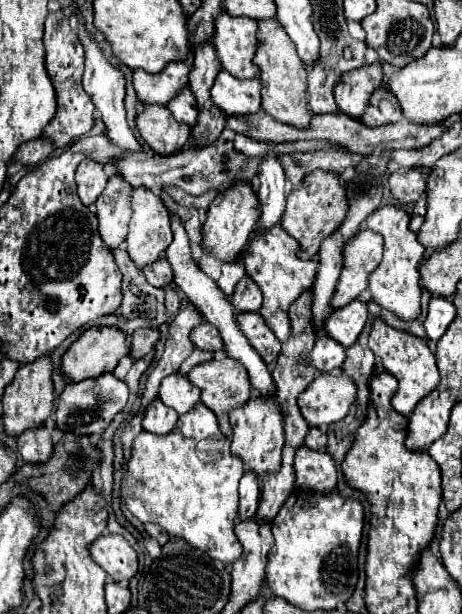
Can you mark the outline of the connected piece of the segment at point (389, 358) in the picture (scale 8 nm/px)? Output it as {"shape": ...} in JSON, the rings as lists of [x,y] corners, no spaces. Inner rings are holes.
{"shape":[[[381,320],[373,322],[373,330],[369,334],[369,348],[373,350],[375,356],[379,356],[385,370],[389,374],[393,374],[399,382],[399,388],[397,388],[395,396],[391,398],[393,408],[399,414],[409,416],[413,412],[413,408],[417,406],[417,402],[421,398],[425,398],[425,394],[433,392],[437,382],[439,382],[439,370],[435,364],[435,354],[429,350],[429,346],[423,338],[417,338],[417,336],[403,332],[403,330],[395,330]]]}

